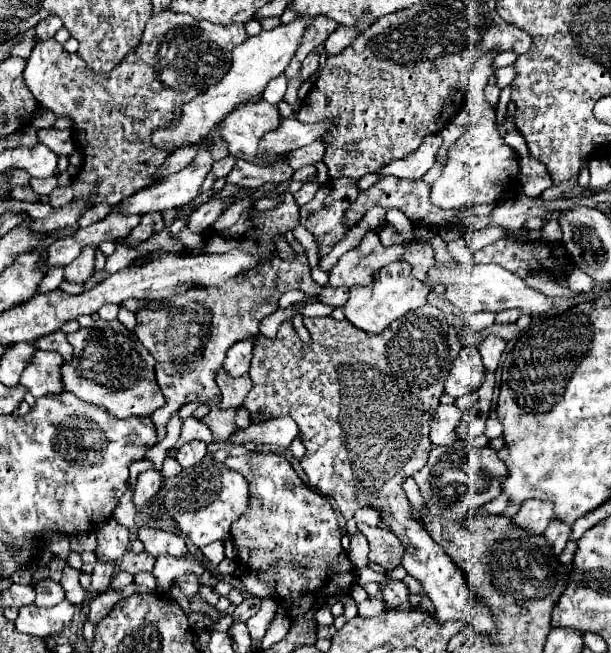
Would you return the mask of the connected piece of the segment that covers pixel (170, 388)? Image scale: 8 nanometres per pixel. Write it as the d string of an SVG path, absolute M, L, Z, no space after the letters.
M286 193L284 201L272 211L256 211L254 217L242 213L240 221L234 227L222 231L220 235L230 239L252 239L258 245L262 245L264 251L270 251L270 257L260 267L250 269L244 275L238 275L236 279L230 279L224 287L192 289L184 295L164 299L172 305L170 311L142 309L136 313L138 323L134 333L156 361L154 365L156 381L166 399L164 407L160 407L160 411L154 411L150 415L150 419L156 425L158 441L164 439L166 423L174 415L174 411L178 411L180 405L184 405L186 401L208 401L208 399L214 401L220 395L214 377L216 371L222 367L228 347L232 347L236 341L254 337L258 333L260 321L278 309L278 299L284 291L306 289L306 295L318 295L320 301L324 301L326 305L344 307L348 299L348 289L320 287L318 283L314 283L304 253L298 253L294 261L280 259L276 255L272 235L294 229L298 221L300 221L300 207L296 205L290 193Z

